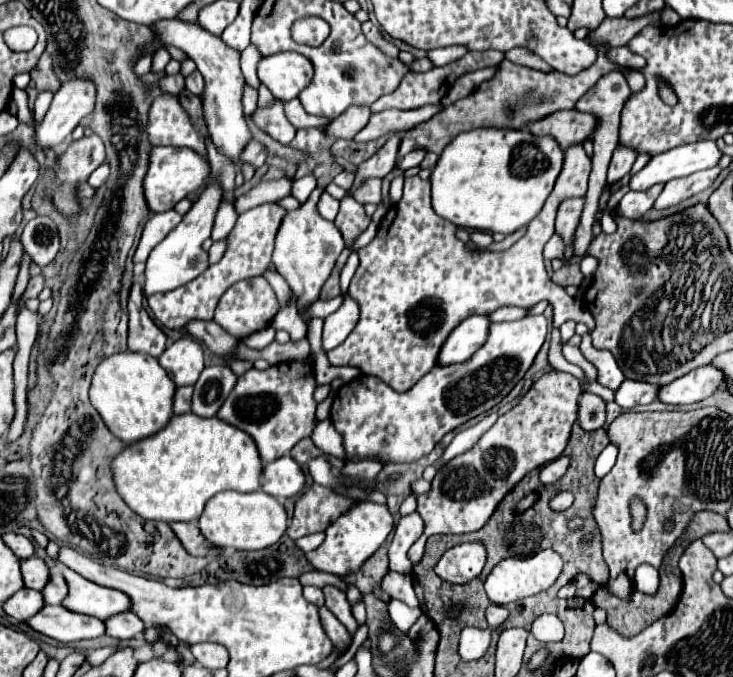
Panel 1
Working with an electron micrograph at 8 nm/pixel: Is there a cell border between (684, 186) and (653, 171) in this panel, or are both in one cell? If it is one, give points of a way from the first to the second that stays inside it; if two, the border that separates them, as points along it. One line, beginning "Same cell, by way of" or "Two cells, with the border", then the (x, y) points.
Two cells, with the border (664, 184), (679, 177), (686, 177), (687, 175), (718, 166)

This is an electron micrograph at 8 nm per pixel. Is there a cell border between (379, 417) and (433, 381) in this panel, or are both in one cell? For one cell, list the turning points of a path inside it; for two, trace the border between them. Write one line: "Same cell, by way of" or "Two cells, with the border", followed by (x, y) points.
Same cell, by way of (408, 411)

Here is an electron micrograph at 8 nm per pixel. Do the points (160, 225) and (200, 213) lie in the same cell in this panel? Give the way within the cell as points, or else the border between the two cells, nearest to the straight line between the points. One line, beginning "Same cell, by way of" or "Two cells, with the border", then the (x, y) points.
Two cells, with the border (146, 262), (151, 251), (179, 225), (184, 216)

